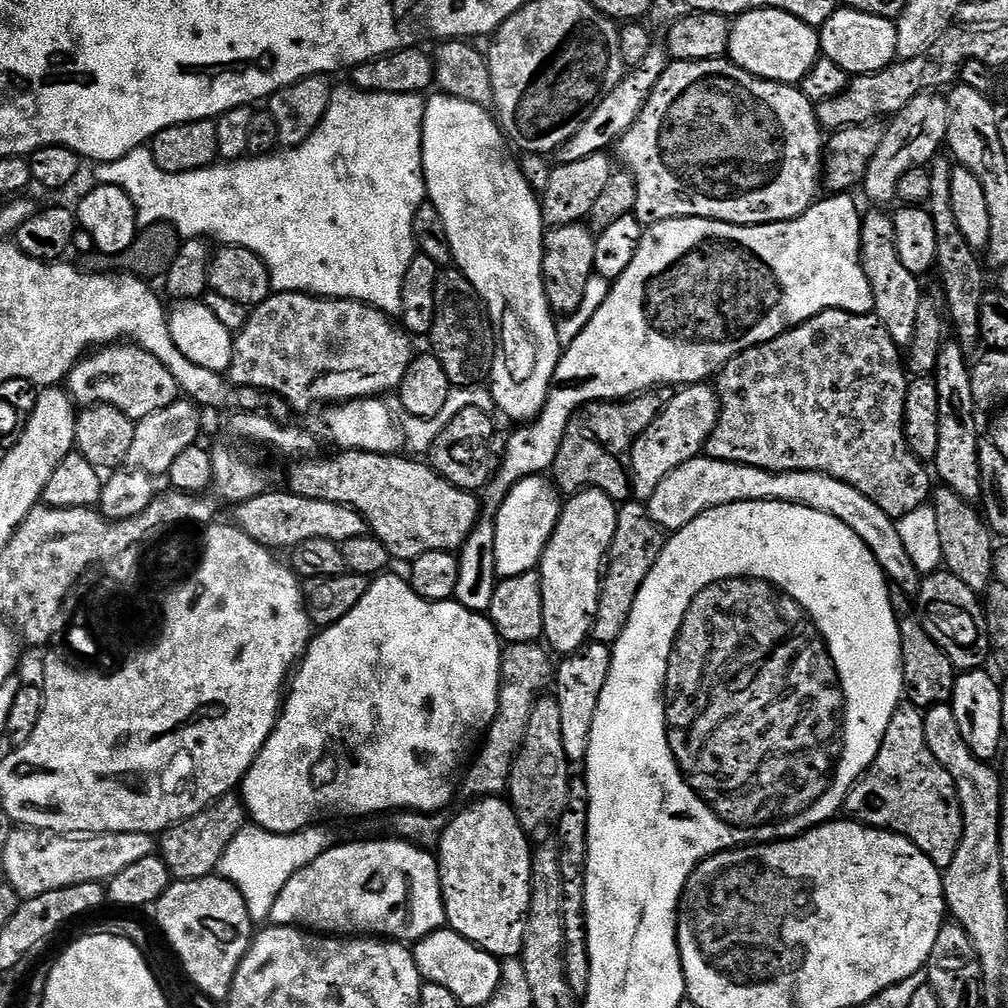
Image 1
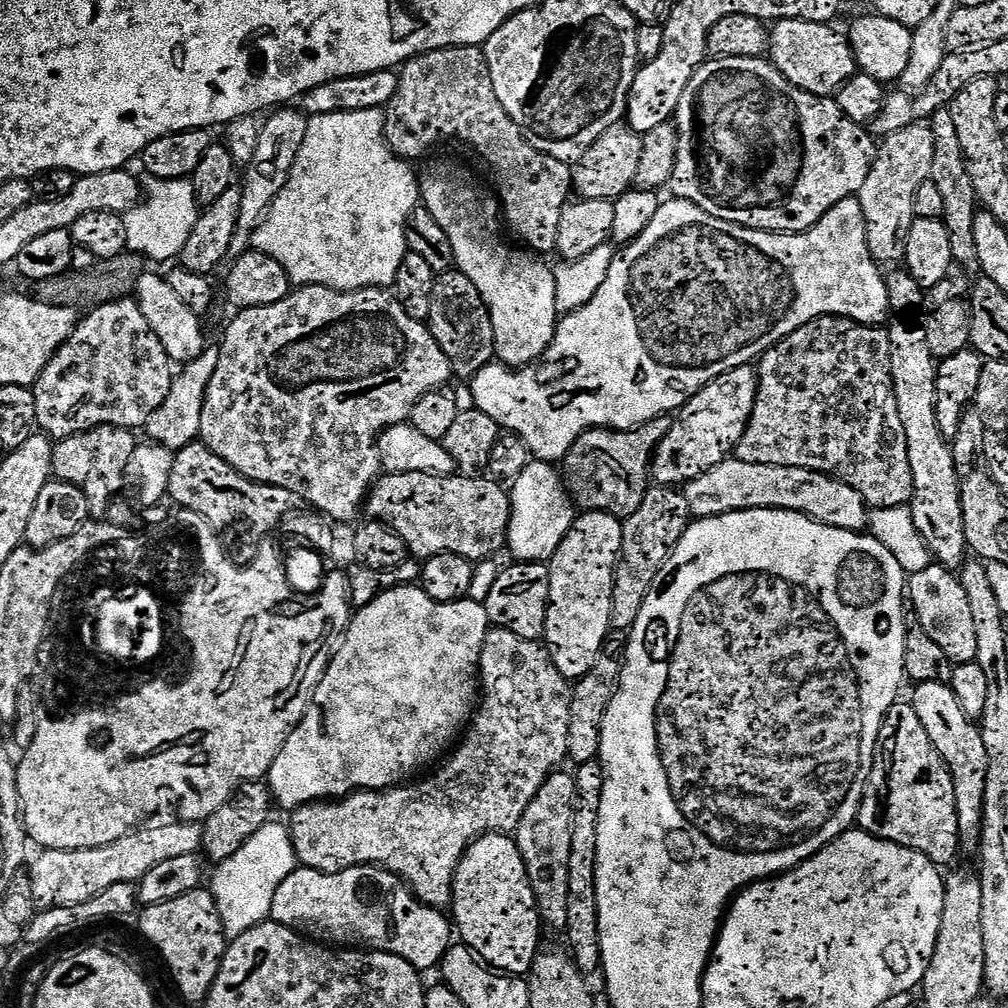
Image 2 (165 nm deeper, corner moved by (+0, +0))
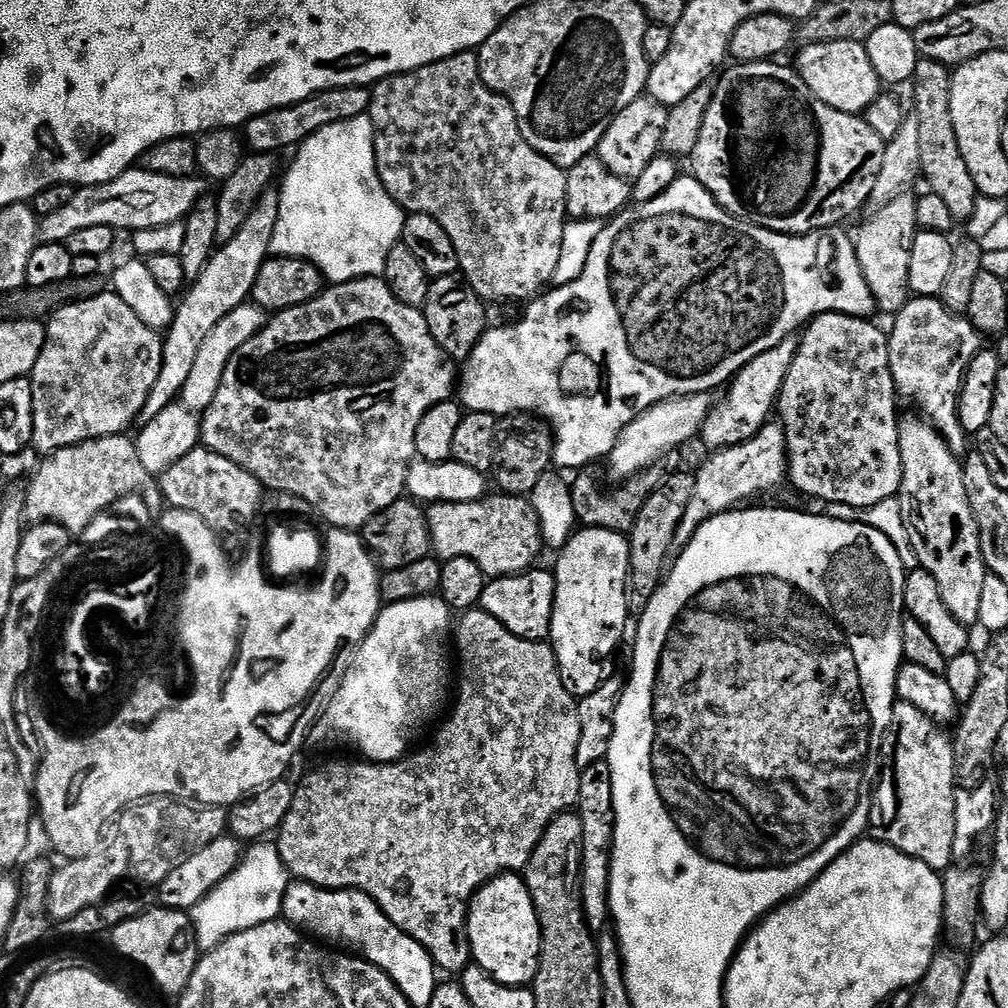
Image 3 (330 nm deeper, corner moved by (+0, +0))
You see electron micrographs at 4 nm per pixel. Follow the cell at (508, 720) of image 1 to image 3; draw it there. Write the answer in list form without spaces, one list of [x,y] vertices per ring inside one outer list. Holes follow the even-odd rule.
[[[469,610],[459,617],[454,628],[454,652],[458,657],[458,691],[454,696],[456,709],[452,717],[441,726],[433,738],[432,744],[421,752],[413,751],[402,760],[392,764],[374,764],[363,759],[336,760],[333,764],[324,764],[316,768],[304,781],[294,788],[294,802],[290,814],[278,829],[278,847],[282,862],[297,881],[316,884],[319,888],[347,888],[364,892],[378,902],[378,906],[410,938],[424,947],[432,955],[437,969],[441,973],[463,973],[472,960],[472,947],[468,944],[468,905],[472,896],[488,880],[501,876],[505,872],[523,873],[527,868],[545,828],[555,816],[572,812],[579,802],[579,784],[581,768],[576,761],[576,751],[580,741],[580,710],[577,697],[572,696],[562,686],[556,655],[551,643],[518,638],[498,622],[488,612]]]

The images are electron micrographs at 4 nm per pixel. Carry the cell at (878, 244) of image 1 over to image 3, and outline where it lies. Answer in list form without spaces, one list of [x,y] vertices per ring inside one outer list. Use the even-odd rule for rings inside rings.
[[[919,423],[900,424],[902,482],[898,499],[902,518],[912,549],[916,551],[915,563],[938,582],[946,610],[954,614],[959,624],[972,626],[978,621],[978,605],[986,587],[980,527],[966,494],[964,469],[957,453],[930,424]]]

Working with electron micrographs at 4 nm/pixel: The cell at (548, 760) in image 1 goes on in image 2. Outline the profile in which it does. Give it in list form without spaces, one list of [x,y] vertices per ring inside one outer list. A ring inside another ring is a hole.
[[[557,770],[550,773],[514,833],[530,886],[536,895],[541,913],[567,913],[570,890],[570,842],[572,841],[572,819],[576,806],[576,778],[571,771]]]

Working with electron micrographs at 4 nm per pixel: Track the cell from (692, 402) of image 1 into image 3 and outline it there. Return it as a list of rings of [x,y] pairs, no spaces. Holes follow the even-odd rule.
[[[795,335],[787,336],[778,346],[758,354],[741,372],[736,373],[731,381],[724,401],[717,403],[704,419],[700,427],[699,439],[704,440],[708,450],[733,448],[735,444],[746,442],[762,431],[769,423],[771,414],[777,407],[782,390],[782,382],[786,382],[786,374],[790,374],[790,362],[794,362],[796,351],[800,345]],[[732,388],[732,389],[731,389]]]

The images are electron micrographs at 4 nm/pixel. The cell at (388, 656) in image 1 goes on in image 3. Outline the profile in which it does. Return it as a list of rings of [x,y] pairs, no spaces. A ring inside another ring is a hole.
[[[439,595],[384,604],[380,619],[345,672],[340,689],[313,724],[311,739],[332,740],[337,736],[349,740],[365,761],[374,764],[404,759],[413,747],[412,739],[443,710],[447,700],[449,703],[454,688],[454,660],[450,655],[453,636],[454,613]]]

